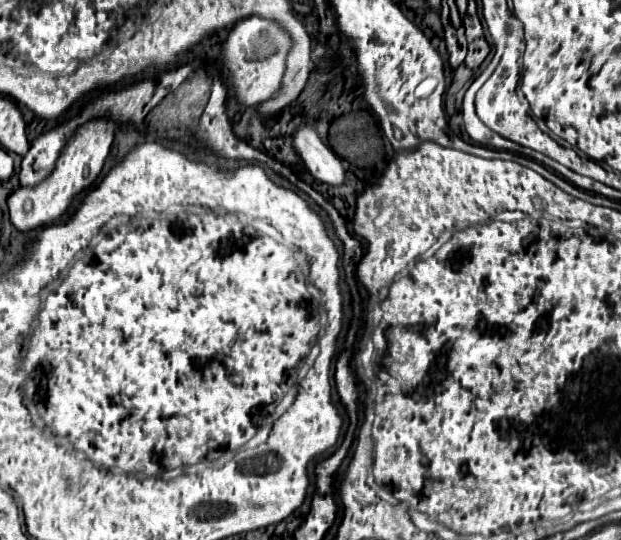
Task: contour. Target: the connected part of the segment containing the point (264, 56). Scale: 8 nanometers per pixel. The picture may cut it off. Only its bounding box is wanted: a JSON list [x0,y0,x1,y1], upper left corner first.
[219,17,291,107]

